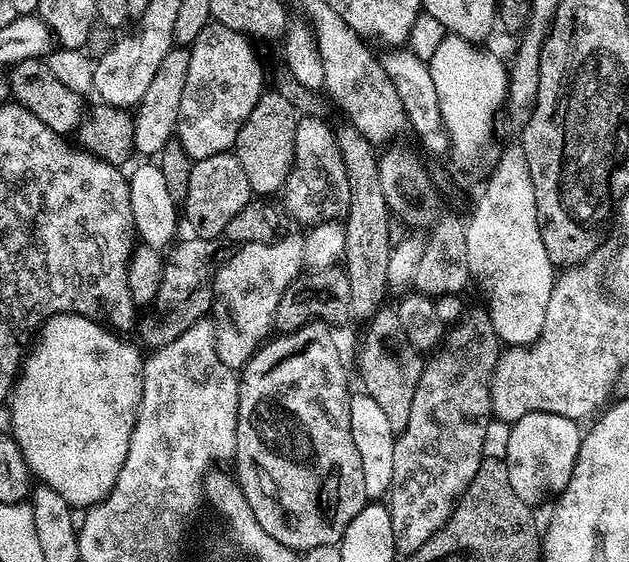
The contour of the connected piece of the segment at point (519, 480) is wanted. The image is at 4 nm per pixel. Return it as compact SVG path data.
M540 411L526 414L512 424L504 463L509 469L510 485L521 501L537 507L547 497L552 498L563 491L580 451L583 431L579 427L574 419Z

